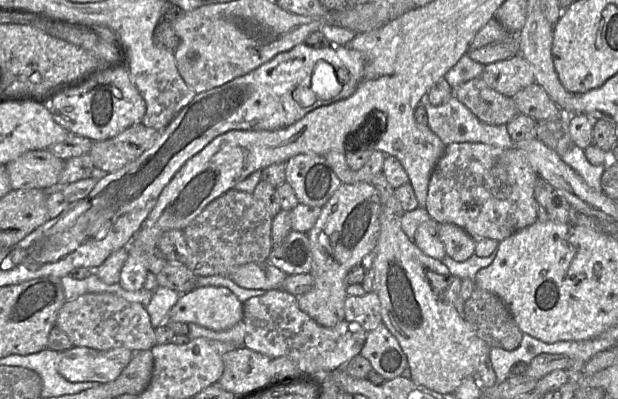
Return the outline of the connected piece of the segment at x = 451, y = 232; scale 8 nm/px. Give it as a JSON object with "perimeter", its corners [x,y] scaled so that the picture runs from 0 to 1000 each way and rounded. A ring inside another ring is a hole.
{"perimeter":[[[710,559],[709,591],[722,639],[736,654],[752,654],[769,634],[770,599],[736,561]]]}

